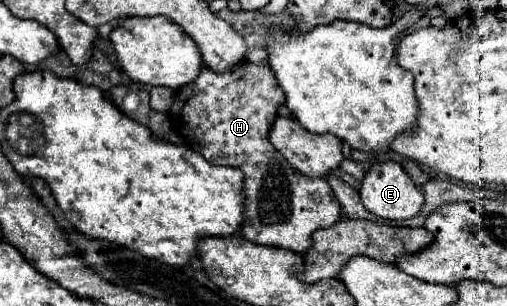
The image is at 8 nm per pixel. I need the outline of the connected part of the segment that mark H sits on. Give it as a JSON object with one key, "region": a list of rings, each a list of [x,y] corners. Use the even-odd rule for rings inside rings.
{"region":[[[244,63],[234,71],[214,73],[204,67],[198,79],[180,89],[176,93],[176,101],[170,109],[170,119],[176,131],[186,139],[186,143],[200,151],[204,159],[212,165],[228,165],[244,171],[244,191],[246,191],[246,221],[242,227],[242,235],[258,245],[282,247],[294,253],[306,253],[312,247],[312,233],[320,227],[332,227],[342,219],[342,207],[334,197],[326,179],[310,179],[298,173],[270,143],[268,133],[278,117],[278,107],[284,105],[284,91],[272,75],[270,67],[262,67],[256,63]]]}

